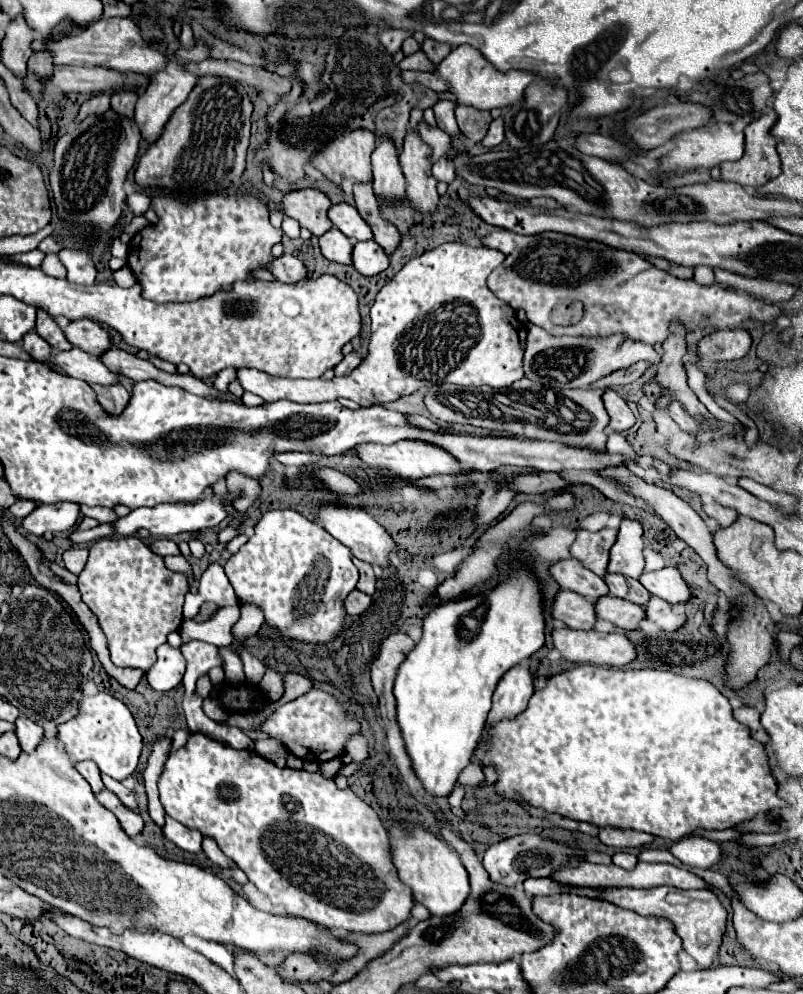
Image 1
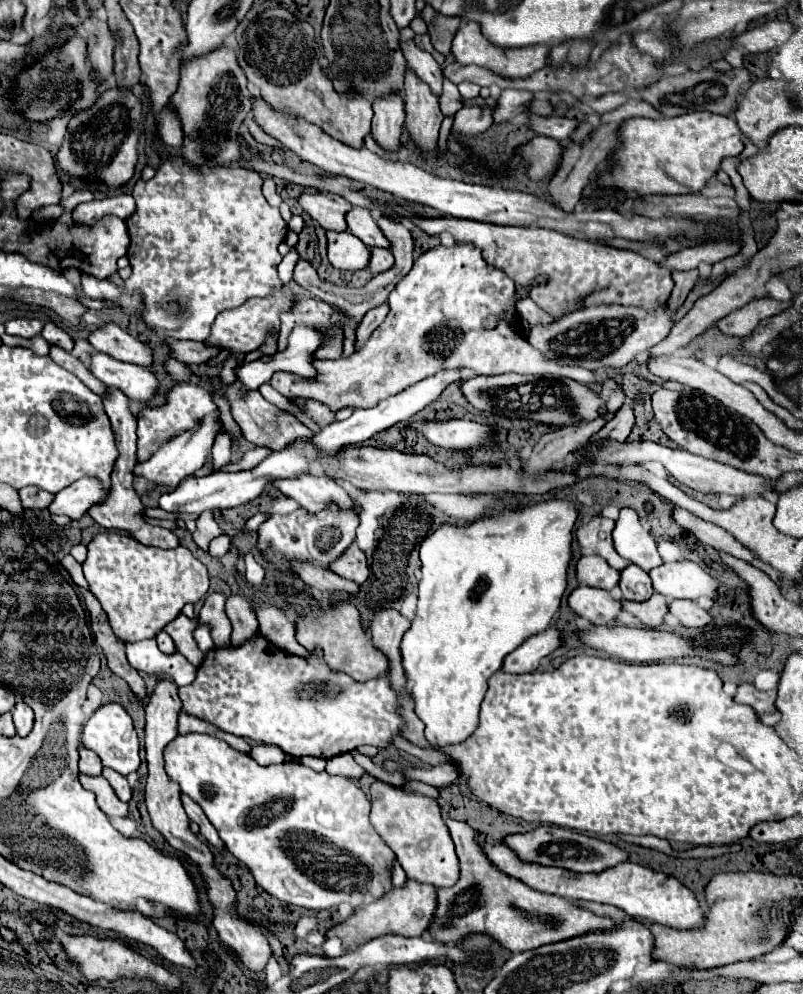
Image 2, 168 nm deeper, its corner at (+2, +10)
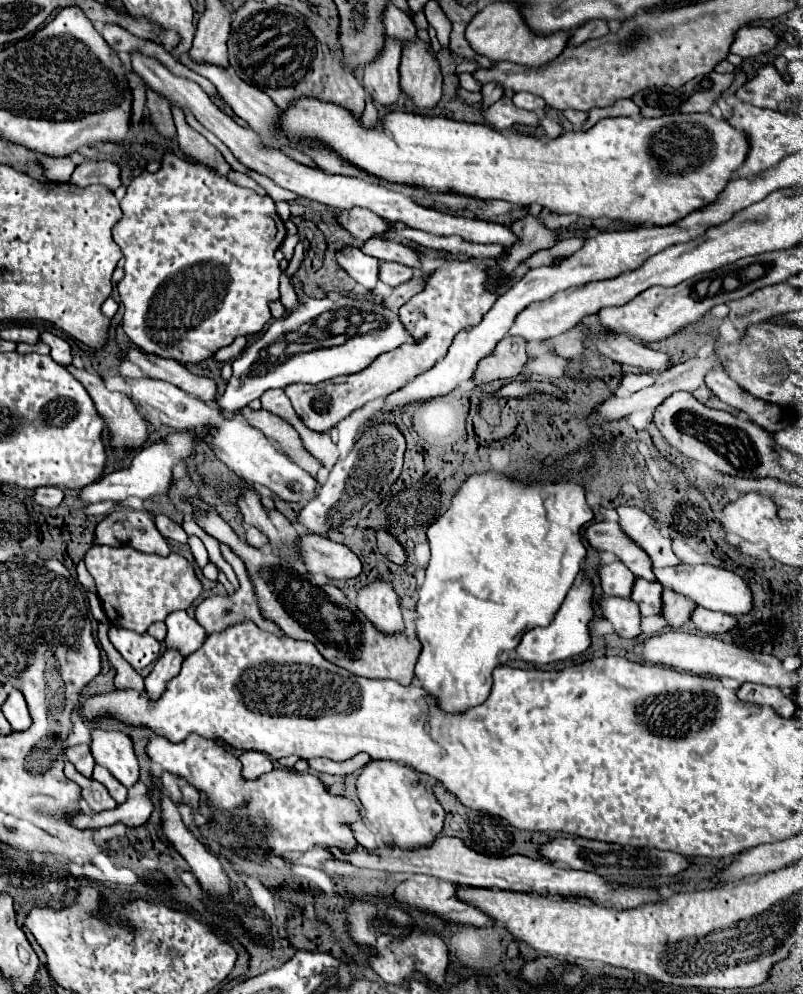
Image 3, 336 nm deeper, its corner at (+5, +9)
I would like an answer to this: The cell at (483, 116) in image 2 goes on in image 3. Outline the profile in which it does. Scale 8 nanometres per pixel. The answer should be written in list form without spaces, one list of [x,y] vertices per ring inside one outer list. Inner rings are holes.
[[[489,82],[487,86],[483,86],[483,104],[481,108],[487,108],[491,104],[495,104],[501,96],[503,96],[503,86],[495,86],[495,82]]]

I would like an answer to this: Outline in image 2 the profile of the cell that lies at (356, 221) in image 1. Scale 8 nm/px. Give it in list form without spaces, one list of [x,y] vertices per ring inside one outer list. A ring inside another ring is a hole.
[[[352,207],[350,213],[346,213],[346,223],[350,233],[354,233],[360,241],[364,241],[368,247],[388,247],[386,237],[378,229],[372,215],[362,207]]]

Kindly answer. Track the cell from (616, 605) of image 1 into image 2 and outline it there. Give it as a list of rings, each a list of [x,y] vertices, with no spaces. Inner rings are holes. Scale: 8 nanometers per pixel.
[[[654,595],[648,601],[642,601],[642,603],[626,601],[626,599],[620,599],[620,603],[622,603],[624,611],[636,615],[646,627],[658,627],[662,623],[664,613],[668,611],[668,599],[662,597],[662,595],[660,597]]]

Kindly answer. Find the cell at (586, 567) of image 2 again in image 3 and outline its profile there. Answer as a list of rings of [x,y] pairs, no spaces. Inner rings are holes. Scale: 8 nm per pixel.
[[[613,562],[613,564],[605,564],[599,572],[601,576],[601,588],[607,596],[621,596],[621,598],[629,598],[633,584],[635,584],[635,574],[631,570],[627,570],[627,566],[623,566],[623,562]]]

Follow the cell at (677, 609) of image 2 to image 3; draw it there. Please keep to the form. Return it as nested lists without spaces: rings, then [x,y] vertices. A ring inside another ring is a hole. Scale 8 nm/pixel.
[[[695,608],[691,620],[695,622],[695,628],[705,632],[705,634],[723,634],[727,630],[735,628],[737,618],[723,614],[723,612],[711,612],[707,608]]]

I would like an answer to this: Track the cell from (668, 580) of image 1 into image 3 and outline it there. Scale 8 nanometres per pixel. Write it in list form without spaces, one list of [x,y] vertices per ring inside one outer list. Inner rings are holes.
[[[679,564],[679,566],[671,566],[671,568],[655,568],[655,576],[663,584],[663,588],[671,588],[679,594],[685,594],[687,598],[699,602],[699,606],[703,606],[707,610],[725,612],[731,616],[743,616],[751,610],[751,602],[753,602],[751,588],[735,572],[729,572],[729,570],[723,570],[717,566],[709,566],[709,564],[701,564],[701,566]]]

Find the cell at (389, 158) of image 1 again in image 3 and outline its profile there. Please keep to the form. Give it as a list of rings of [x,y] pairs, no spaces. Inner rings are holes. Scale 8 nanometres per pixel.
[[[387,38],[383,54],[379,54],[375,62],[367,62],[367,66],[363,68],[365,70],[363,86],[367,94],[375,102],[381,102],[383,106],[393,104],[401,94],[399,86],[401,50],[403,48],[399,46],[399,42],[395,42],[395,38]]]

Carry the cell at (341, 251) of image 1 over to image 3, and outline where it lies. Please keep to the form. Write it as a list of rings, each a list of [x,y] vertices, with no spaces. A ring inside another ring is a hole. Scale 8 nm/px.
[[[345,248],[337,252],[337,262],[345,268],[345,272],[357,280],[369,292],[375,288],[379,280],[379,260],[363,254],[357,248]]]

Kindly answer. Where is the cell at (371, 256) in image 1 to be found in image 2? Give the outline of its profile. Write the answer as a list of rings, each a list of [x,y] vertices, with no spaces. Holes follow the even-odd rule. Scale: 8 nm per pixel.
[[[370,249],[368,271],[372,271],[374,275],[390,269],[392,263],[394,263],[394,257],[392,257],[392,253],[388,249]]]

